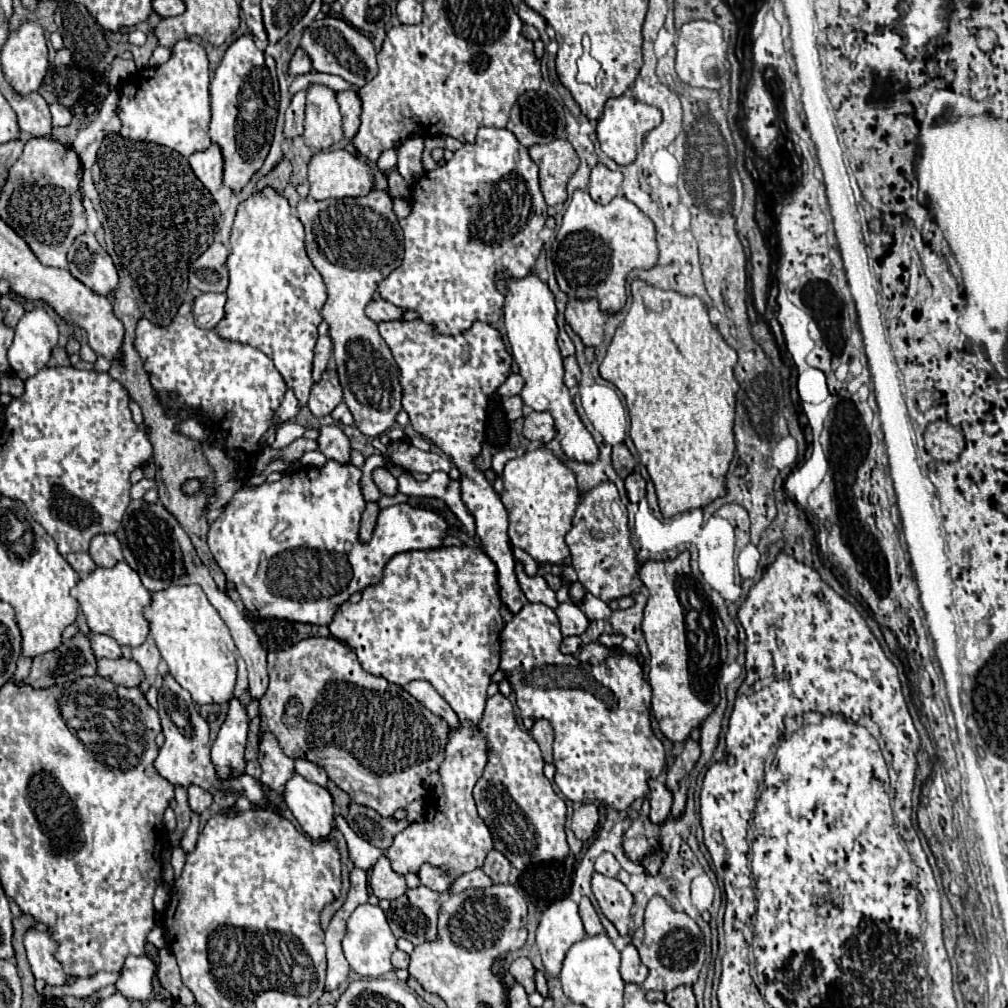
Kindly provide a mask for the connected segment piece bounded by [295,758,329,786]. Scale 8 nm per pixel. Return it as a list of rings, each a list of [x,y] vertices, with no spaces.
[[[295,758],[295,768],[297,768],[297,774],[301,774],[305,780],[315,782],[315,784],[319,784],[319,786],[327,786],[327,780],[329,780],[329,778],[327,778],[325,770],[319,768],[319,766],[315,766],[313,762]]]

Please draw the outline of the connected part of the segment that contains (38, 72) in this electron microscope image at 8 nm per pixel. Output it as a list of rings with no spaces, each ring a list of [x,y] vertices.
[[[25,22],[19,30],[9,34],[9,40],[1,50],[1,66],[5,80],[17,94],[39,90],[49,60],[43,28],[37,22]]]

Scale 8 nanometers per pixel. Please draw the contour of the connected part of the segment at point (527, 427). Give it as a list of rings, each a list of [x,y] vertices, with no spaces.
[[[531,412],[525,416],[523,424],[523,436],[531,442],[541,442],[547,444],[555,436],[555,426],[553,418],[549,412]]]

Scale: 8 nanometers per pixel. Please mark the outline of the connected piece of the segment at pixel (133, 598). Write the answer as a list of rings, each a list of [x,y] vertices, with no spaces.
[[[117,562],[113,568],[95,568],[79,580],[73,588],[73,596],[79,600],[81,610],[87,618],[91,634],[107,634],[121,646],[141,646],[149,634],[149,622],[143,616],[143,608],[149,604],[149,590],[141,586],[137,572],[125,562]]]

